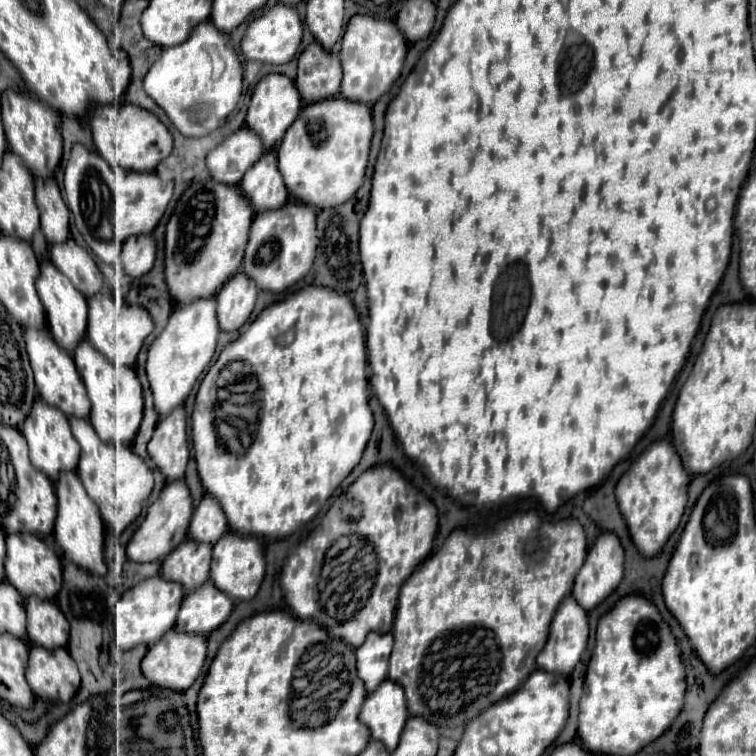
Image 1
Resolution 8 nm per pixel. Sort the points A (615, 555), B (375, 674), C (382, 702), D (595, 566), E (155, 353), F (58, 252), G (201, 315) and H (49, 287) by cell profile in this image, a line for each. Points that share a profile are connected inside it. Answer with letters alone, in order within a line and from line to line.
A D
B
C
E G
F
H

